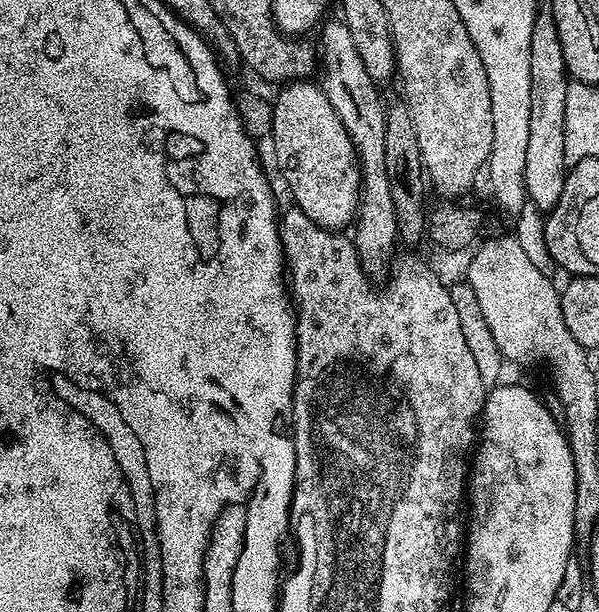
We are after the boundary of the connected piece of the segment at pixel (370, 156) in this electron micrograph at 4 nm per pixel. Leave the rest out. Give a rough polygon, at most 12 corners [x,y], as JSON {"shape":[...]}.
{"shape":[[346,22],[322,23],[321,89],[359,157],[353,223],[368,275],[399,234],[385,104]]}

